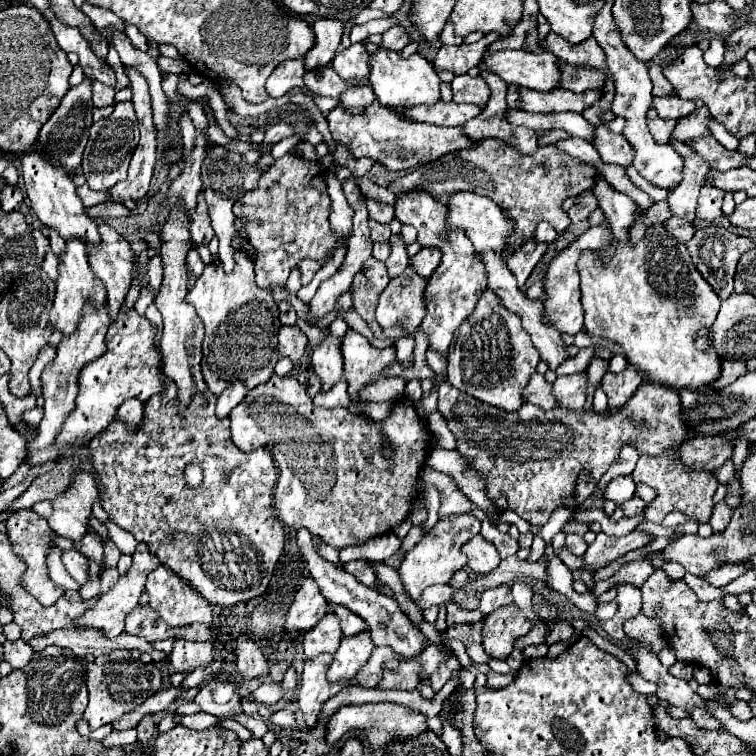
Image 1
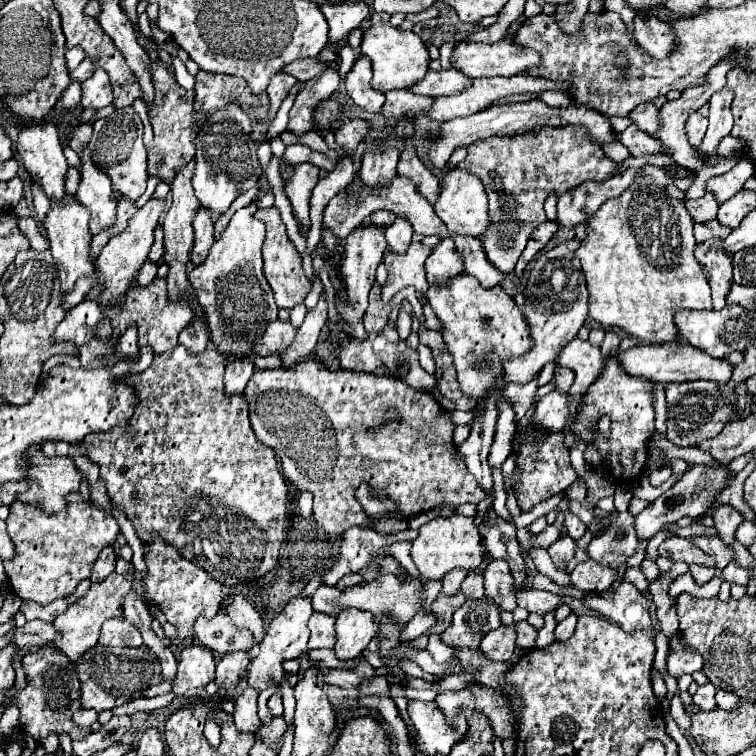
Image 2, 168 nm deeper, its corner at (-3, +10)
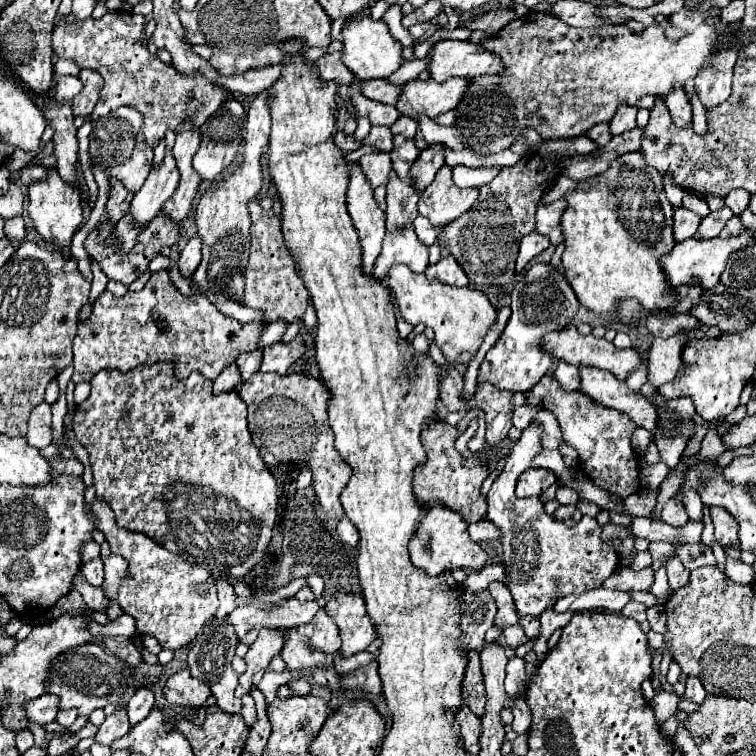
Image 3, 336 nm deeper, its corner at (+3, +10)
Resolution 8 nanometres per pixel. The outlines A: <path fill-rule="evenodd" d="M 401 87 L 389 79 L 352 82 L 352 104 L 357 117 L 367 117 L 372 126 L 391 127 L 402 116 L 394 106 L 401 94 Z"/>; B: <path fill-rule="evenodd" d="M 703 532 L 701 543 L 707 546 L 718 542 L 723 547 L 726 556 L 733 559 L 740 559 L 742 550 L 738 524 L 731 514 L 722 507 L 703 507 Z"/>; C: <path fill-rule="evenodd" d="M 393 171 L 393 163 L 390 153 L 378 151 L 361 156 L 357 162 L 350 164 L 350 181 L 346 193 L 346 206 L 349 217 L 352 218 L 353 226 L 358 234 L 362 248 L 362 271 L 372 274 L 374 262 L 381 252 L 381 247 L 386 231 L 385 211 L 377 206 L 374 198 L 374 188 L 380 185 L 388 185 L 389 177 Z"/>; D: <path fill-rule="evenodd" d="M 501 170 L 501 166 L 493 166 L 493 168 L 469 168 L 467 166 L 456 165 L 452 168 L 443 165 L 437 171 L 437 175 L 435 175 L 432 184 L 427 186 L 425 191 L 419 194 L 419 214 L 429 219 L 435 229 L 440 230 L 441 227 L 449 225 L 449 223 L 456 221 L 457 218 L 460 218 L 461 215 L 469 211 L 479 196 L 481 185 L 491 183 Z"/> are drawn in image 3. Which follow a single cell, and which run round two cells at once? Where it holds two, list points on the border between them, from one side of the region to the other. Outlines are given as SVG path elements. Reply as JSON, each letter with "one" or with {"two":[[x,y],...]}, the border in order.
{"A":{"two":[[351,86],[354,86],[374,101],[393,105]]},"B":{"two":[[710,507],[713,537],[716,541]]},"C":{"two":[[358,162],[357,164],[361,172],[373,188]]},"D":{"two":[[451,167],[452,180],[459,187],[477,187],[479,189]]}}

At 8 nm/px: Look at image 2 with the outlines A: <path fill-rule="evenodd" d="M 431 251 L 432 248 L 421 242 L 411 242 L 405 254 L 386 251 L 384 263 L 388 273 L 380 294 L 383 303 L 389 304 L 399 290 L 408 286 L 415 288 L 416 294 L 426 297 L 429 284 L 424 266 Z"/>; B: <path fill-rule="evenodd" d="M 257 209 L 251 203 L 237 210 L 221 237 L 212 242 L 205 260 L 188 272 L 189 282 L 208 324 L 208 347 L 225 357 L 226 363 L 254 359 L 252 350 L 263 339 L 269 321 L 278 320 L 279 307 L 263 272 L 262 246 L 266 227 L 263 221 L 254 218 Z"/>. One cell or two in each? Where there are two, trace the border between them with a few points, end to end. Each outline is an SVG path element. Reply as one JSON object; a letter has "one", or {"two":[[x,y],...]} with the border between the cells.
{"A":"one","B":"one"}

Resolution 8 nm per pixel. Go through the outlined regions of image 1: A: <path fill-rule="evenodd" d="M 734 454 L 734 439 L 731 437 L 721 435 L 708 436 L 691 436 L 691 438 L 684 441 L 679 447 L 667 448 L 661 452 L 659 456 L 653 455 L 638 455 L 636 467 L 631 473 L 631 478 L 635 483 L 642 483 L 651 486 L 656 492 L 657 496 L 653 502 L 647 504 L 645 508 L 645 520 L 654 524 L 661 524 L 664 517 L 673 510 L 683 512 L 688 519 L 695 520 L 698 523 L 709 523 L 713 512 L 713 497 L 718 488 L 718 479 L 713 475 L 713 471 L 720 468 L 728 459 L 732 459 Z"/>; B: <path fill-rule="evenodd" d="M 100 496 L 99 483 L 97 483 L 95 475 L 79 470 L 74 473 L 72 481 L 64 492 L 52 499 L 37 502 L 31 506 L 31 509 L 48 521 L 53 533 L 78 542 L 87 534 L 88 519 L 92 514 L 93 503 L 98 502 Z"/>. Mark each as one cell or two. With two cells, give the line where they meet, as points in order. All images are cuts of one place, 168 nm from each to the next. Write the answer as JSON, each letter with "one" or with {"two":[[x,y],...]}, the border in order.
{"A":{"two":[[677,447],[676,453],[680,460],[691,467],[712,472]]},"B":"one"}

